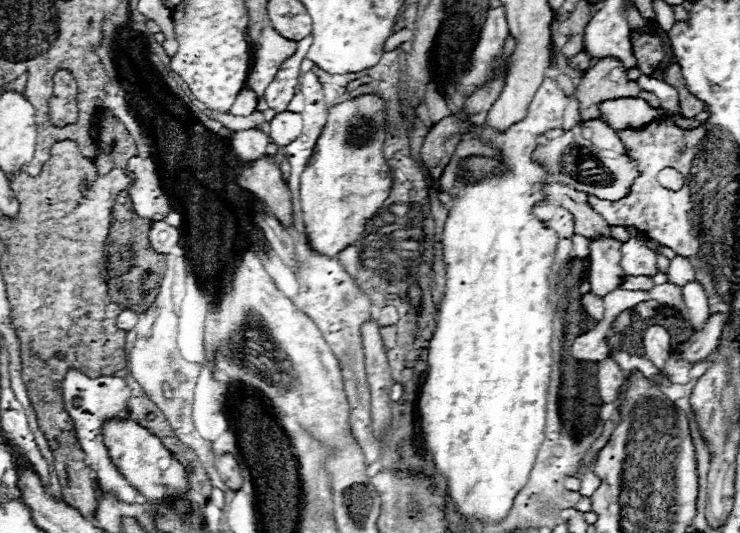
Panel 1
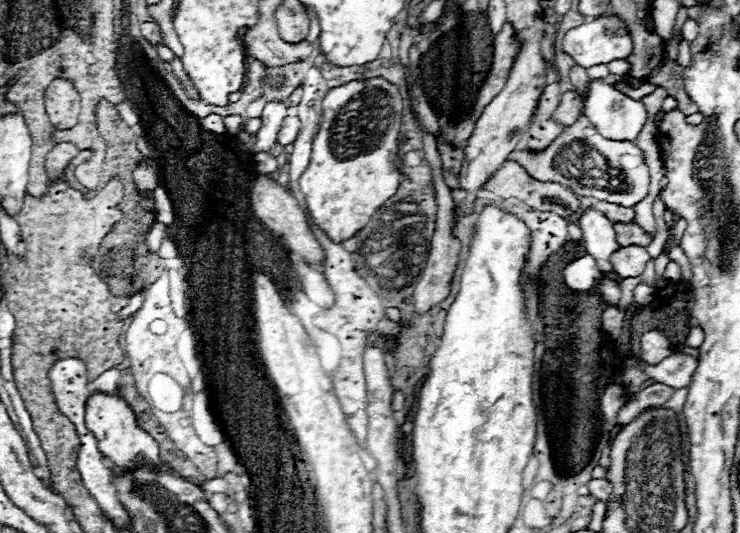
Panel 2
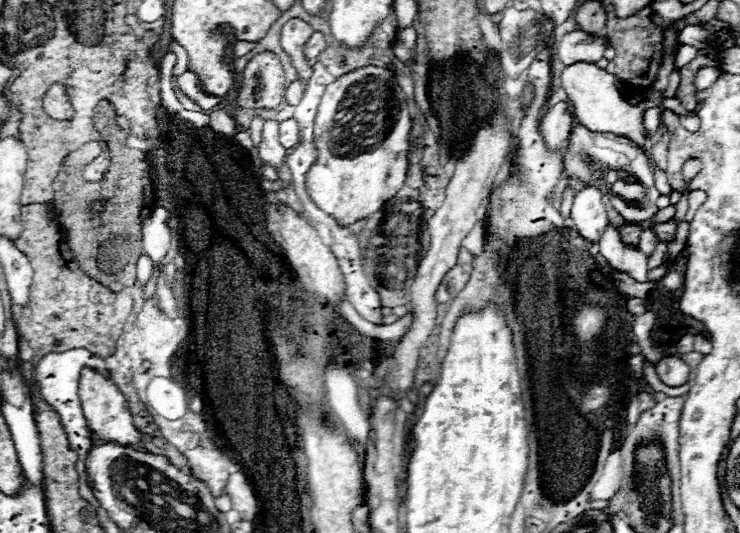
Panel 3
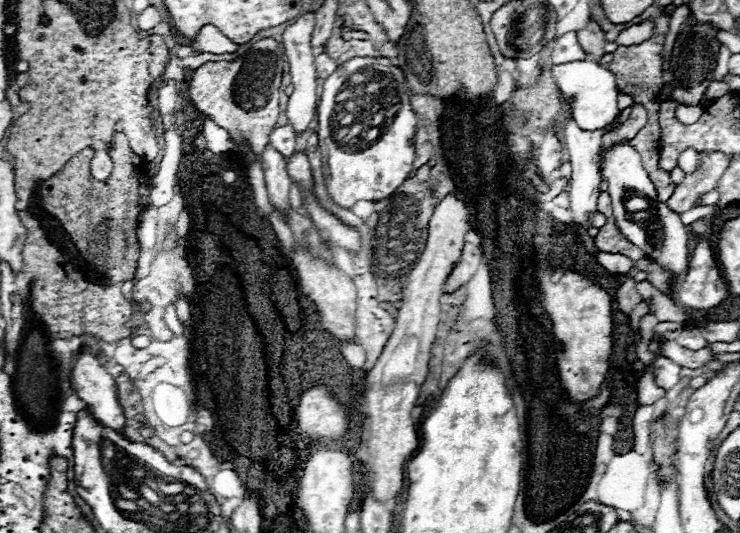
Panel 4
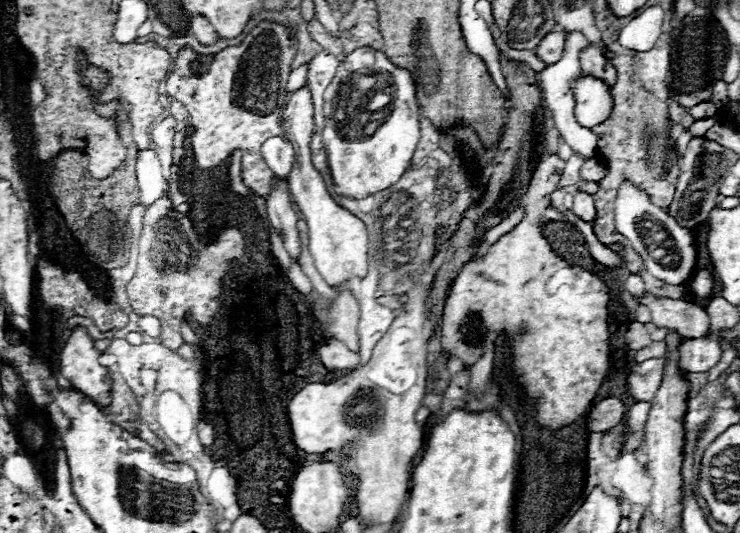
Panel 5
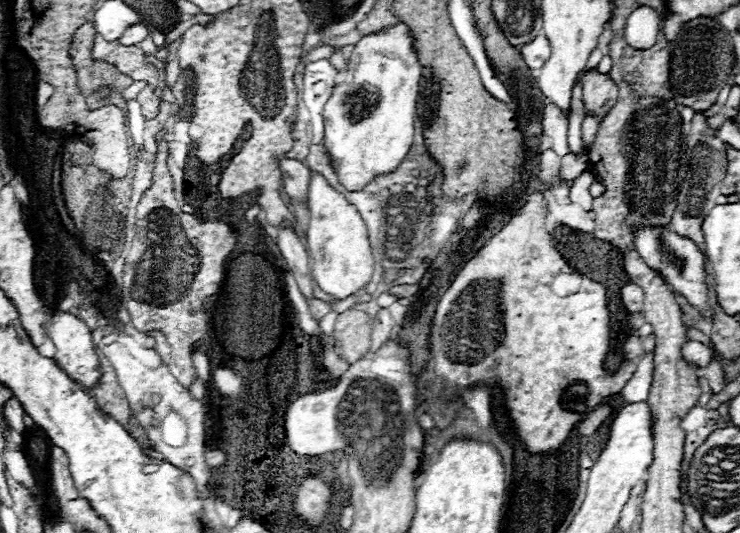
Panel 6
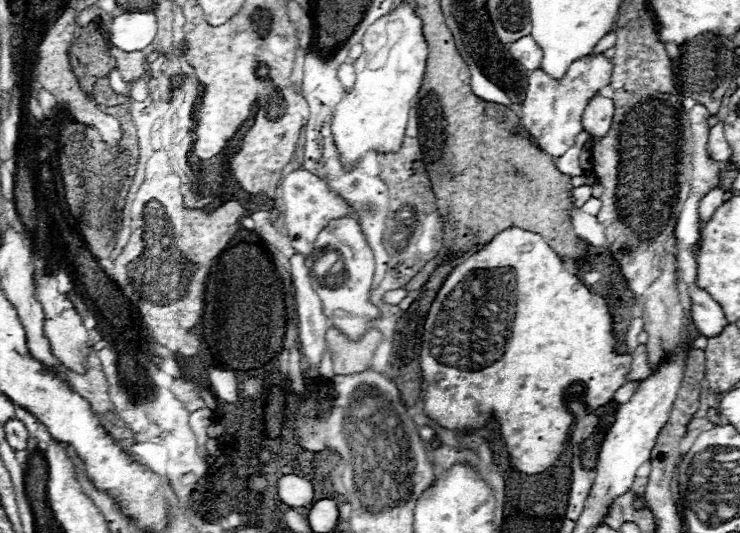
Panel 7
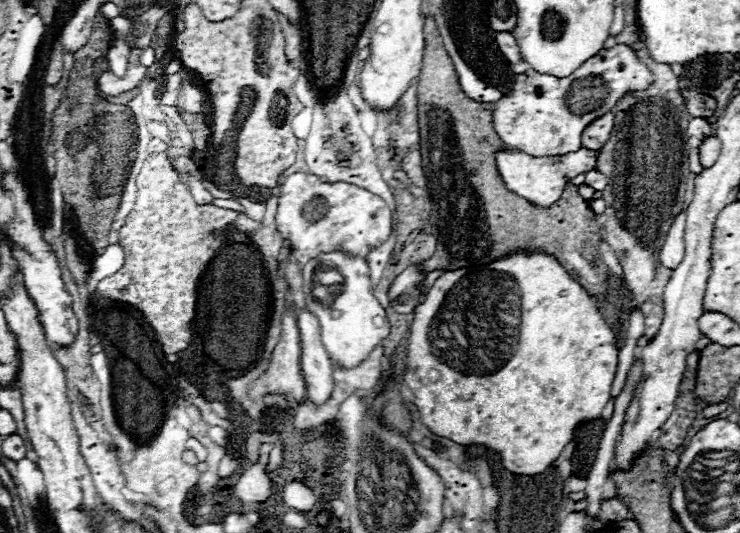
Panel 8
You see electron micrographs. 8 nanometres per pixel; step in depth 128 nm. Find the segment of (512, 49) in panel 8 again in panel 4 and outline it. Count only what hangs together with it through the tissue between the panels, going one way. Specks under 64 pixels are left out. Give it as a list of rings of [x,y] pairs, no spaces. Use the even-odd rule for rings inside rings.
[[[568,32],[568,34],[562,34],[560,38],[556,38],[554,50],[552,50],[554,64],[566,64],[566,62],[582,60],[582,58],[586,58],[586,52],[578,44],[576,32]]]

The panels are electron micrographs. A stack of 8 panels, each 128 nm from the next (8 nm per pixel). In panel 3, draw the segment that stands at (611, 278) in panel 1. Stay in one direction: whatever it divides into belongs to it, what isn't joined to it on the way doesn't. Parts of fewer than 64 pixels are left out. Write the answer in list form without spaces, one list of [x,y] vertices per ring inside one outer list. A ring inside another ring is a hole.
[[[582,188],[574,196],[572,222],[584,240],[592,244],[600,242],[602,232],[608,226],[608,218],[602,204],[602,194],[596,188]]]

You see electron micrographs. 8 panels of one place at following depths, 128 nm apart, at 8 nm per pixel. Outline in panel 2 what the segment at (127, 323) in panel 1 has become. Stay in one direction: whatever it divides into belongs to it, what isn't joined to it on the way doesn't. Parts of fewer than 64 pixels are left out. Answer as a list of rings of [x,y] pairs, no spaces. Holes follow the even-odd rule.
[[[141,290],[135,295],[128,298],[128,304],[119,312],[119,319],[124,320],[133,315],[143,304],[146,290]]]

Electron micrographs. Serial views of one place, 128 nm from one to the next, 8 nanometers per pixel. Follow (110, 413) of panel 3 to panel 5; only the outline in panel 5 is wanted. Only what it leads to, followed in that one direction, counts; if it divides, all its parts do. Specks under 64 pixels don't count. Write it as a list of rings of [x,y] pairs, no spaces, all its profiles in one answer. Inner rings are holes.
[[[74,328],[60,352],[60,374],[100,408],[108,408],[112,378],[108,368],[100,366],[98,356],[88,332]]]

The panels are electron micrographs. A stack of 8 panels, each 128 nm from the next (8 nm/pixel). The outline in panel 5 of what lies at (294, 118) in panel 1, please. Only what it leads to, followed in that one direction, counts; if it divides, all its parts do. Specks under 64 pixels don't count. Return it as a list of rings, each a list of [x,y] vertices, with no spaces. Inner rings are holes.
[[[274,136],[274,138],[268,138],[264,144],[262,144],[262,156],[266,160],[266,164],[280,176],[288,178],[290,170],[292,170],[292,164],[296,160],[294,156],[294,150],[292,150],[292,144],[288,140],[284,140],[282,136]]]

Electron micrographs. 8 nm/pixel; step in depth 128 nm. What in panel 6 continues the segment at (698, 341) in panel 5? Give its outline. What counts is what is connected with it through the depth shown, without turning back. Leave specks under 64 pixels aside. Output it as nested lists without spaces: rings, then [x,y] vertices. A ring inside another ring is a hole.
[[[688,340],[686,346],[682,348],[682,354],[690,364],[700,366],[700,368],[706,368],[710,362],[710,348],[704,346],[702,342],[696,342],[696,340]]]

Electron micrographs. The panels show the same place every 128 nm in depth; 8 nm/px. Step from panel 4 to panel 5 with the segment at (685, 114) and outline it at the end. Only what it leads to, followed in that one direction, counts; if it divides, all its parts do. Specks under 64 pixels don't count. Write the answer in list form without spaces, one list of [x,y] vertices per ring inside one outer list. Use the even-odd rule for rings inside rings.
[[[708,100],[708,102],[700,102],[700,104],[696,104],[696,106],[690,108],[690,116],[692,116],[694,120],[712,118],[714,114],[716,114],[716,104],[714,104],[712,100]]]

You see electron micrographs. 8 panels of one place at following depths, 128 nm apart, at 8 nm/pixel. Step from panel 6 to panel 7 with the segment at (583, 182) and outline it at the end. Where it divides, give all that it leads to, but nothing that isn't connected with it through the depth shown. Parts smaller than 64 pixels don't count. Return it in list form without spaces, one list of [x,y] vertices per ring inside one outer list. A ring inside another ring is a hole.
[[[582,184],[582,186],[578,186],[578,188],[574,188],[572,190],[572,198],[574,198],[574,204],[576,206],[582,206],[586,200],[590,200],[592,197],[592,186],[588,186],[588,184]]]

